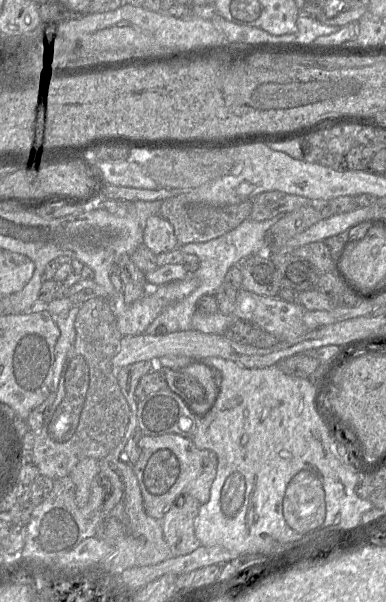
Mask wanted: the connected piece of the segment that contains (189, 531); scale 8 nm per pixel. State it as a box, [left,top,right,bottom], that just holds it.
[161,495,201,556]

